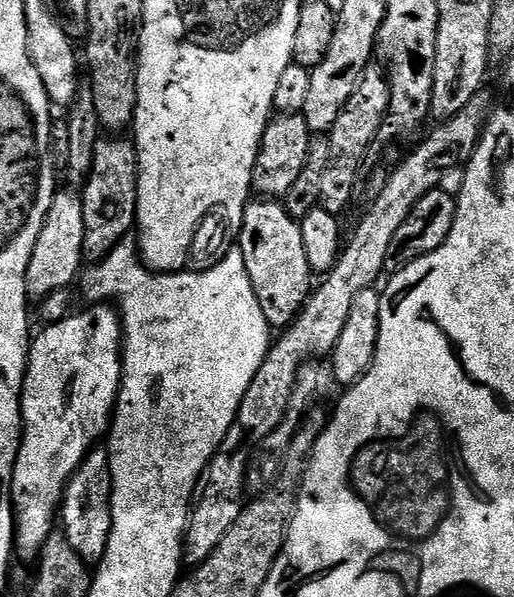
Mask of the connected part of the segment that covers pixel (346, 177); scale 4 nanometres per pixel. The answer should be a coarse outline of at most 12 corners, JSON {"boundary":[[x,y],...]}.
{"boundary":[[369,64],[327,135],[319,209],[340,216],[387,109]]}

